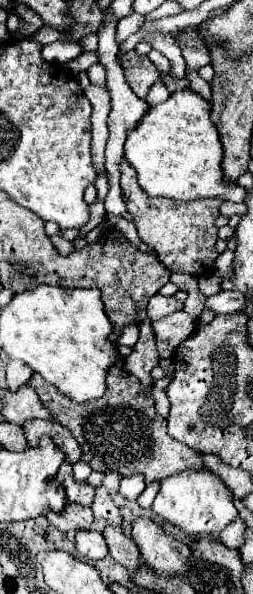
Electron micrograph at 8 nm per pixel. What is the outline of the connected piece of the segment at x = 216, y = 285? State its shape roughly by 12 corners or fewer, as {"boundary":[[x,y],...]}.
{"boundary":[[214,274],[200,276],[200,292],[214,296],[222,280]]}

